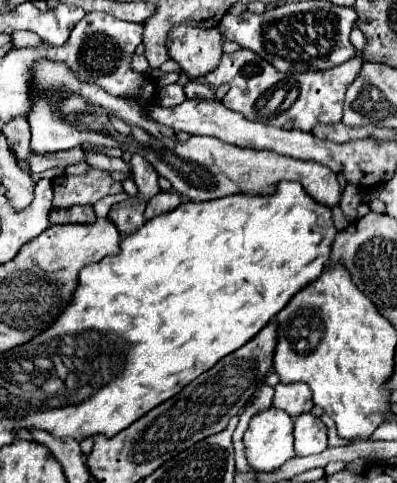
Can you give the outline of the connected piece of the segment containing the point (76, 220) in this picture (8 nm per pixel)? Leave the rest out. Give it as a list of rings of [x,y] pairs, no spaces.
[[[71,206],[67,210],[51,210],[49,222],[51,224],[87,224],[95,222],[95,212],[91,206]]]

